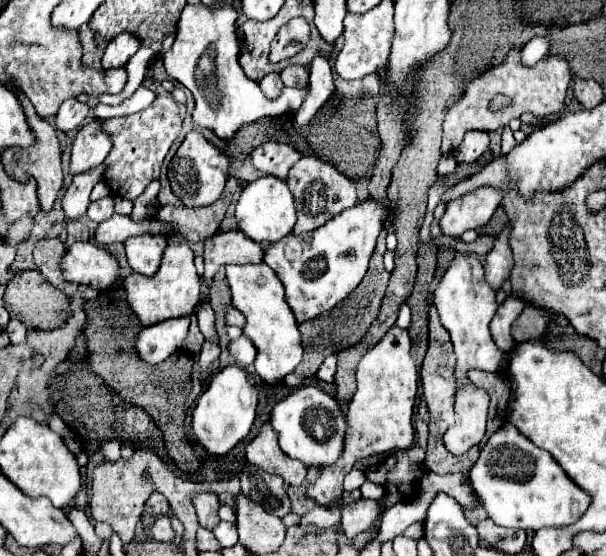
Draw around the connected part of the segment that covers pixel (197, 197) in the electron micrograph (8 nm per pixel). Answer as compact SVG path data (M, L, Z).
M188 133L182 141L180 149L170 161L168 179L172 183L172 193L186 205L186 207L206 207L212 205L224 191L228 179L228 157L206 141L200 133Z

